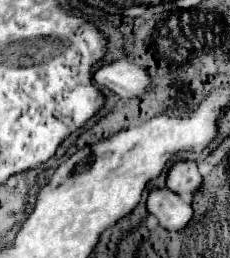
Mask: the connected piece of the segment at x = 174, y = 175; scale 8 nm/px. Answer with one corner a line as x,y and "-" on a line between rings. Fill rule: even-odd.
176,162
168,174
168,190
178,196
192,196
202,186
202,176
194,162

